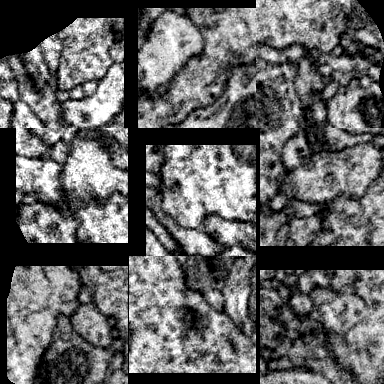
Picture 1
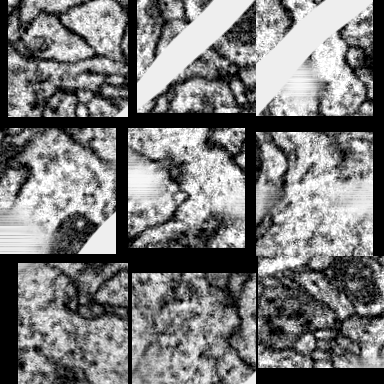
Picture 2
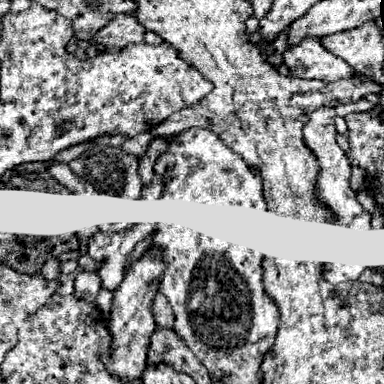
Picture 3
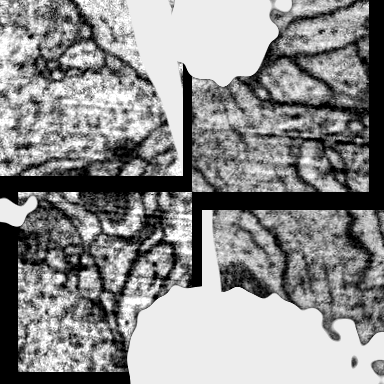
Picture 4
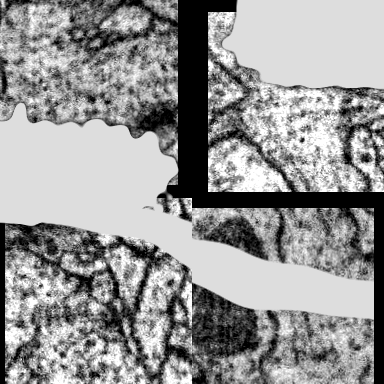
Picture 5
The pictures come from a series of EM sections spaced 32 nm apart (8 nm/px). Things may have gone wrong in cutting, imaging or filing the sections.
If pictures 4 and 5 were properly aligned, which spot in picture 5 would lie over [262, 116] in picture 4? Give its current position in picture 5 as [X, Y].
[315, 99]

